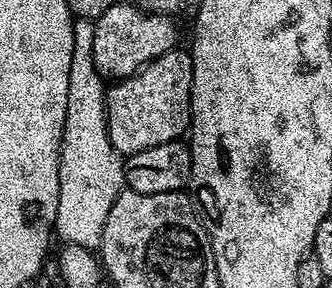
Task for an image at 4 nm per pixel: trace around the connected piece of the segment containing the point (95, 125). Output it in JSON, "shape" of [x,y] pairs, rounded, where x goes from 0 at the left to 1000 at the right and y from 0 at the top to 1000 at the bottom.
{"shape":[[[274,69],[226,76],[220,222],[208,236],[208,361],[196,375],[196,444],[178,493],[178,691],[160,813],[181,844],[244,847],[244,861],[295,872],[328,722],[340,722],[340,694],[352,694],[377,653],[377,549],[328,486],[316,274],[280,222],[283,94]]]}

